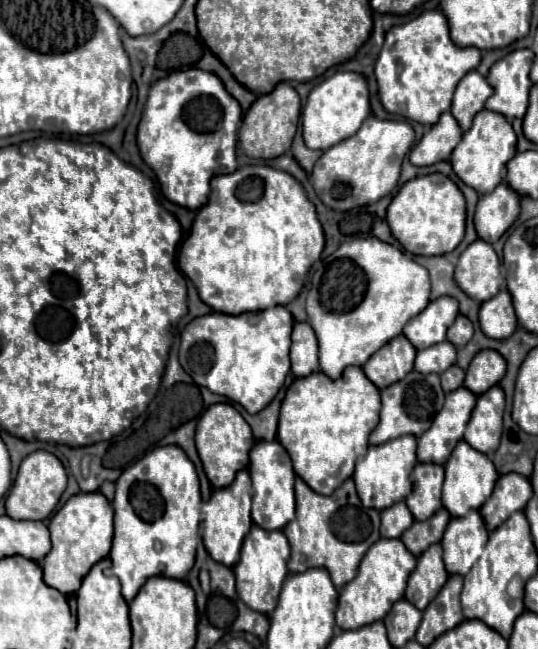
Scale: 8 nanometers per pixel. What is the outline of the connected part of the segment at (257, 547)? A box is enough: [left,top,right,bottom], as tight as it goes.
[233,526,289,614]

